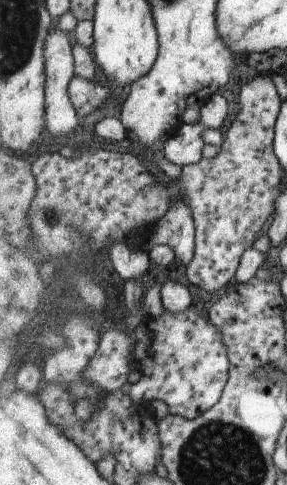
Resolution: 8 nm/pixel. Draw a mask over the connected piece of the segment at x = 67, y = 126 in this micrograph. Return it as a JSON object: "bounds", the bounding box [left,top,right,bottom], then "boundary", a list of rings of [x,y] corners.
{"bounds":[44,27,79,138],"boundary":[[[55,27],[45,39],[44,59],[46,70],[46,128],[52,136],[66,135],[72,138],[72,134],[79,124],[79,115],[68,95],[69,83],[74,79],[75,61],[73,43],[69,39],[67,31]]]}

